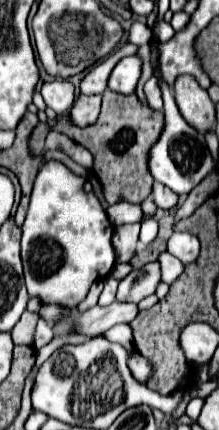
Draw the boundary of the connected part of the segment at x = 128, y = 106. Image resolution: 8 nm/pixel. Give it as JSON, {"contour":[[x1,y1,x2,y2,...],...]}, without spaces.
{"contour":[[107,90,103,94,103,108,95,124,79,128,69,120,69,114,57,116,55,132,69,136,73,142,85,146,93,154,93,172,99,178,105,198,109,204,115,204,123,196,131,204,139,204,149,196,153,178,147,168,147,152,157,142,157,136,163,128,163,114,141,104,135,94,117,94]]}

